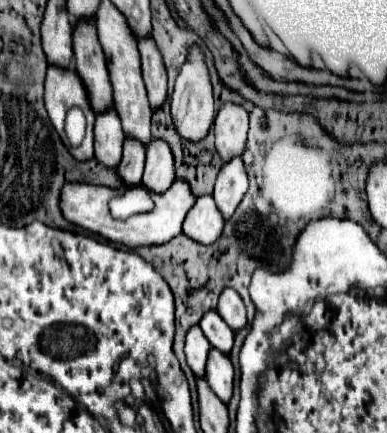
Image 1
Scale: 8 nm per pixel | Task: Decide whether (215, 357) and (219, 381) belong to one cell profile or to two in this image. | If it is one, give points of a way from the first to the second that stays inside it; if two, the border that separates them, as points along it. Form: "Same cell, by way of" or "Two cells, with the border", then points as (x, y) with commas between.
Same cell, by way of (222, 369)

